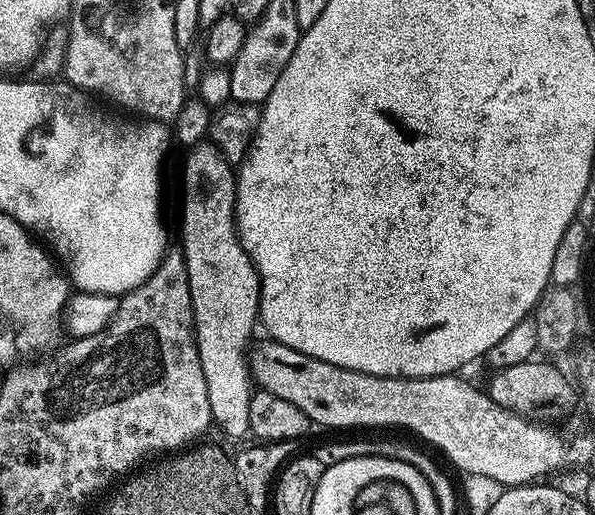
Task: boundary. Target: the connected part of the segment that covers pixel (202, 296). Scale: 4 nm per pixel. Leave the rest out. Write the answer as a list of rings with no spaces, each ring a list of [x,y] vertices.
[[[208,139],[201,140],[195,145],[188,146],[185,157],[185,170],[181,173],[181,189],[185,194],[181,197],[181,245],[180,252],[185,254],[185,266],[187,267],[187,279],[191,287],[191,307],[193,308],[193,324],[195,326],[195,336],[197,339],[197,350],[199,351],[199,363],[203,367],[203,375],[207,383],[207,399],[211,407],[213,416],[212,424],[218,425],[229,437],[246,436],[249,433],[249,399],[251,396],[251,374],[247,366],[247,357],[243,347],[249,341],[249,336],[253,333],[253,324],[256,326],[259,321],[259,310],[261,308],[261,273],[254,264],[252,258],[245,254],[240,242],[237,239],[237,228],[233,215],[233,203],[237,194],[235,182],[235,169],[223,155],[223,151]]]

